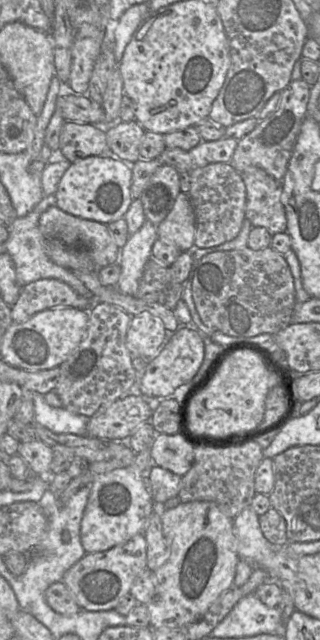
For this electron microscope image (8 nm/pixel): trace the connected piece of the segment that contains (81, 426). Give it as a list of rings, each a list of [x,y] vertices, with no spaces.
[[[26,392],[34,403],[34,421],[57,434],[87,435],[89,417],[50,406],[43,394]]]

